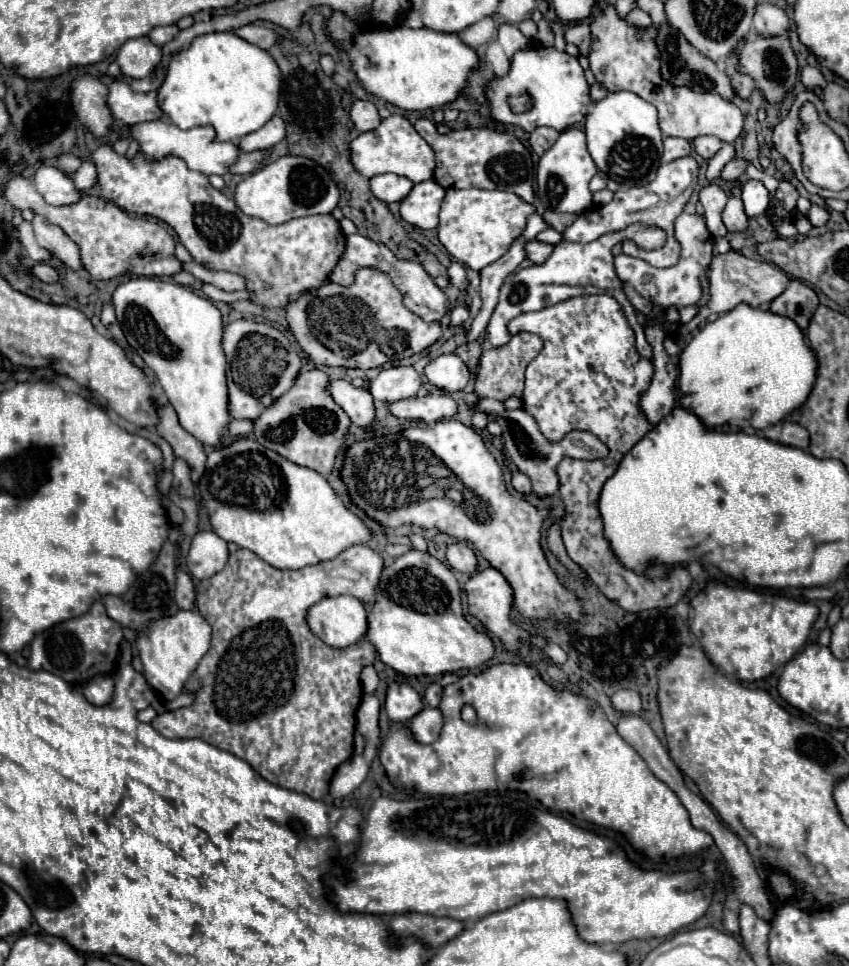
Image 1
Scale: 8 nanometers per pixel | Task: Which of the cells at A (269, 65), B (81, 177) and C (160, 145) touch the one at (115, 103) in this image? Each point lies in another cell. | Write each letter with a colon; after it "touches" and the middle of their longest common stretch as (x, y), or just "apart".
A: touches (159, 105)
B: apart
C: touches (147, 121)

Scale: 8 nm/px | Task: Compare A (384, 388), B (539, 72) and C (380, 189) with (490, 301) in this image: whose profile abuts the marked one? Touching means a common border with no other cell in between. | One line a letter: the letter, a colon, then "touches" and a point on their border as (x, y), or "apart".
A: apart
B: apart
C: apart

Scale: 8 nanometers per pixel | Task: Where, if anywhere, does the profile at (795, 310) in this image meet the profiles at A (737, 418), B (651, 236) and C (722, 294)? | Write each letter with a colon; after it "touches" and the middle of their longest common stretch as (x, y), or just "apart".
A: touches (787, 317)
B: apart
C: touches (779, 294)

